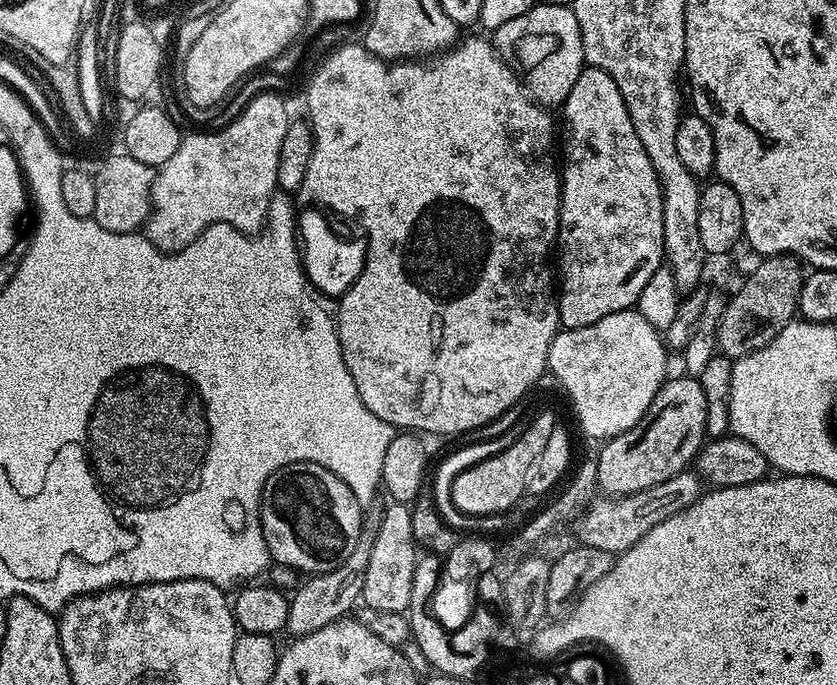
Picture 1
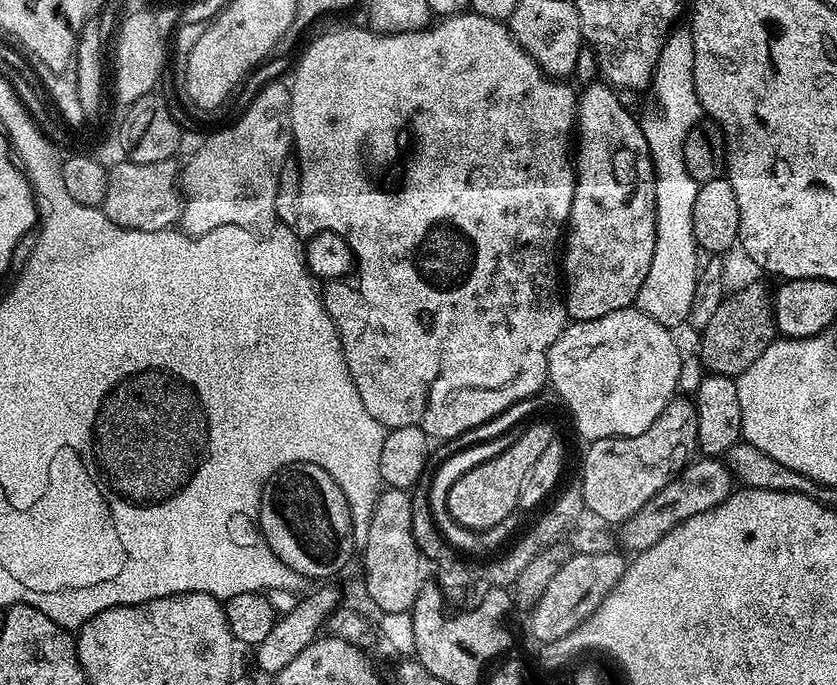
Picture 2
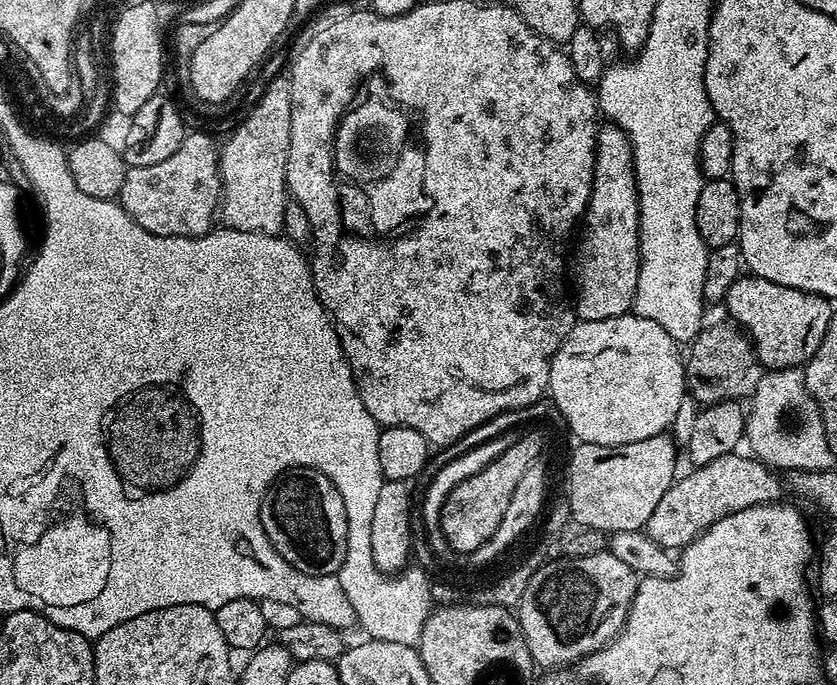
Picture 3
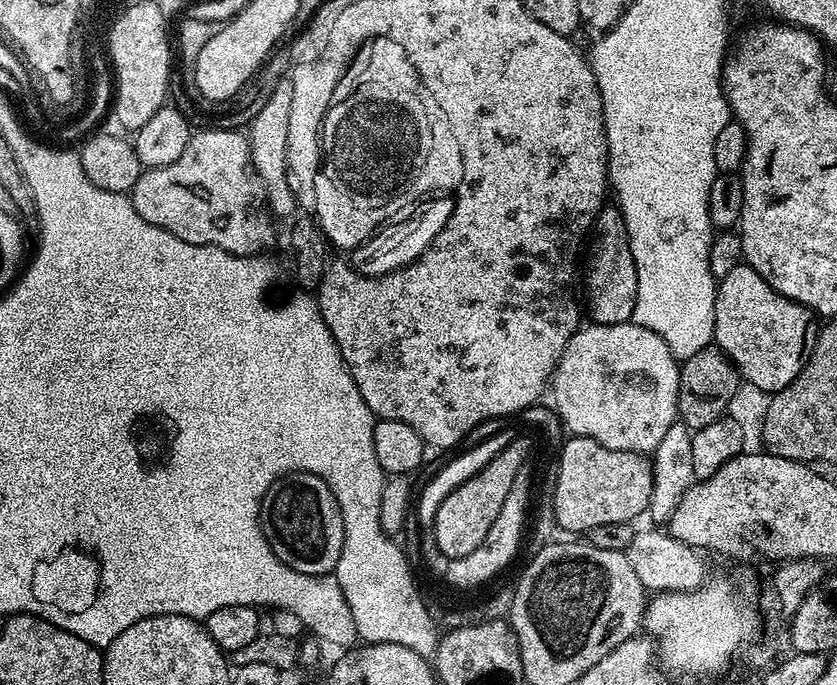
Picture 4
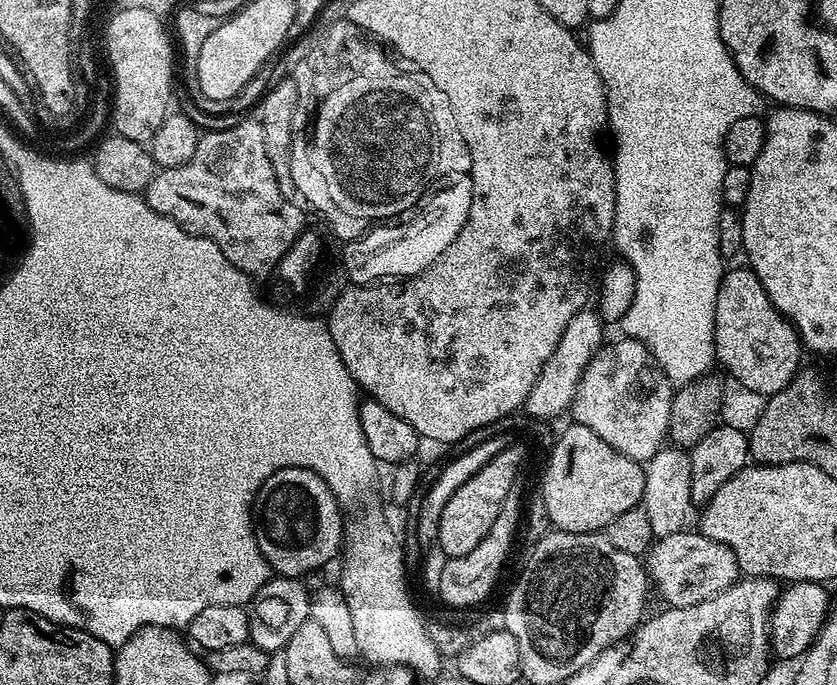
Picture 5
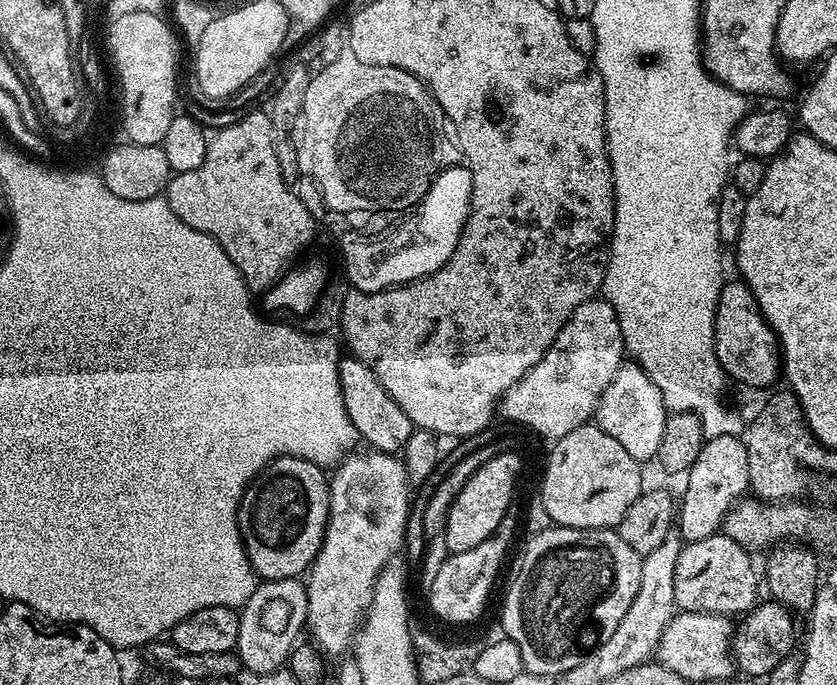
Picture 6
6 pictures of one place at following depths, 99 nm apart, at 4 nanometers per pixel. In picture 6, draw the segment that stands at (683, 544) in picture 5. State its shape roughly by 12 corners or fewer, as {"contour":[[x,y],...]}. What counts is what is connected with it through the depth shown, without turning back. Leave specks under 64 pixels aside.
{"contour":[[723,534],[685,543],[677,609],[732,618],[756,607],[749,549]]}

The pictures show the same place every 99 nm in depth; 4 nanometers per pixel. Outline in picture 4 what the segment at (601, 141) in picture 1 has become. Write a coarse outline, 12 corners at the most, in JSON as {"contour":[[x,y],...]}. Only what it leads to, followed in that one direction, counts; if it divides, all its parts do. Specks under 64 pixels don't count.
{"contour":[[619,207],[594,225],[586,312],[626,324],[638,270]]}

